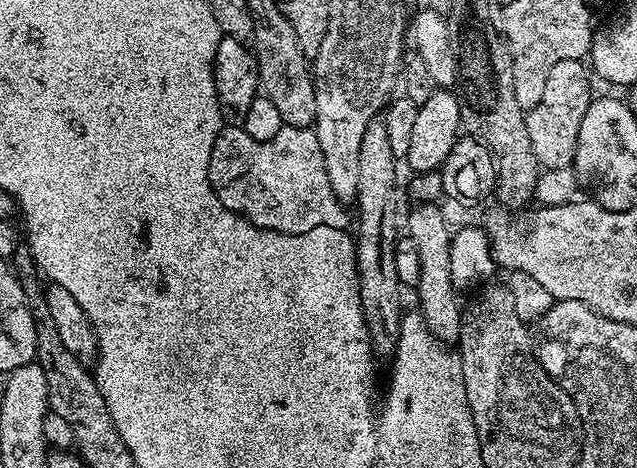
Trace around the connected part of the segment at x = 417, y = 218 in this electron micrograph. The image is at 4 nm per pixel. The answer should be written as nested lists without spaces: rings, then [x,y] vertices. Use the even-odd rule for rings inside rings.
[[[419,203],[411,206],[410,216],[405,216],[404,231],[412,241],[416,241],[416,250],[420,253],[420,281],[416,288],[418,307],[422,320],[435,339],[443,345],[454,345],[458,342],[462,324],[463,304],[458,304],[459,292],[450,279],[452,273],[450,261],[450,240],[452,227],[446,224],[438,203]]]

